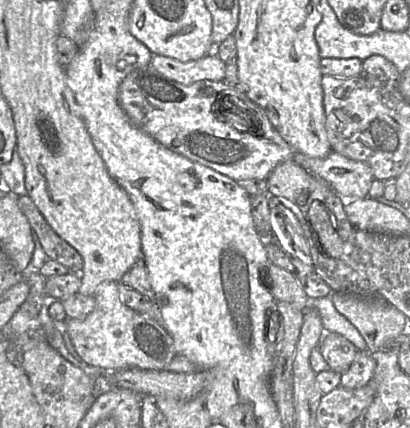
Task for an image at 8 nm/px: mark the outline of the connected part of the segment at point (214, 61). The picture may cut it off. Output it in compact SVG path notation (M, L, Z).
M215 49L201 58L189 62L153 54L151 65L160 74L183 85L191 85L199 80L223 81L227 66L217 55Z

